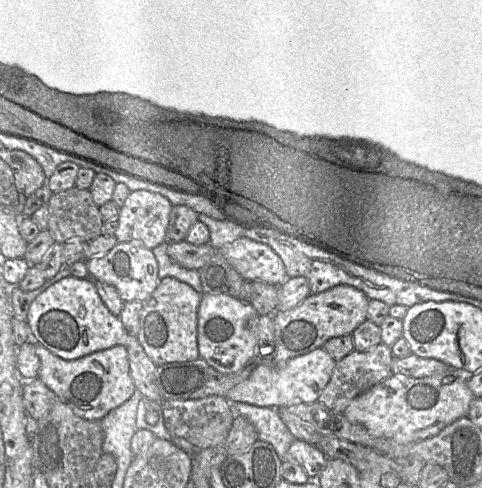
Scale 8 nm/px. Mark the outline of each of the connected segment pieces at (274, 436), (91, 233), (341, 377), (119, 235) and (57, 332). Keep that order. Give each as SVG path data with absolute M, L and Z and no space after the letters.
M231 403L235 416L242 416L257 430L258 439L270 443L279 458L288 458L288 450L295 440L279 416L279 408L261 407L248 403Z
M75 186L53 193L48 205L48 230L56 243L90 242L101 235L104 221L90 190Z
M379 343L365 352L353 350L341 360L336 361L331 378L317 401L333 411L343 413L354 398L393 374L392 359L391 347L384 343Z
M133 191L119 209L115 238L119 243L136 241L153 249L167 241L172 209L170 201L149 191Z
M68 276L50 286L31 303L27 320L38 343L64 360L76 360L116 345L127 348L128 331L106 307L91 278Z

